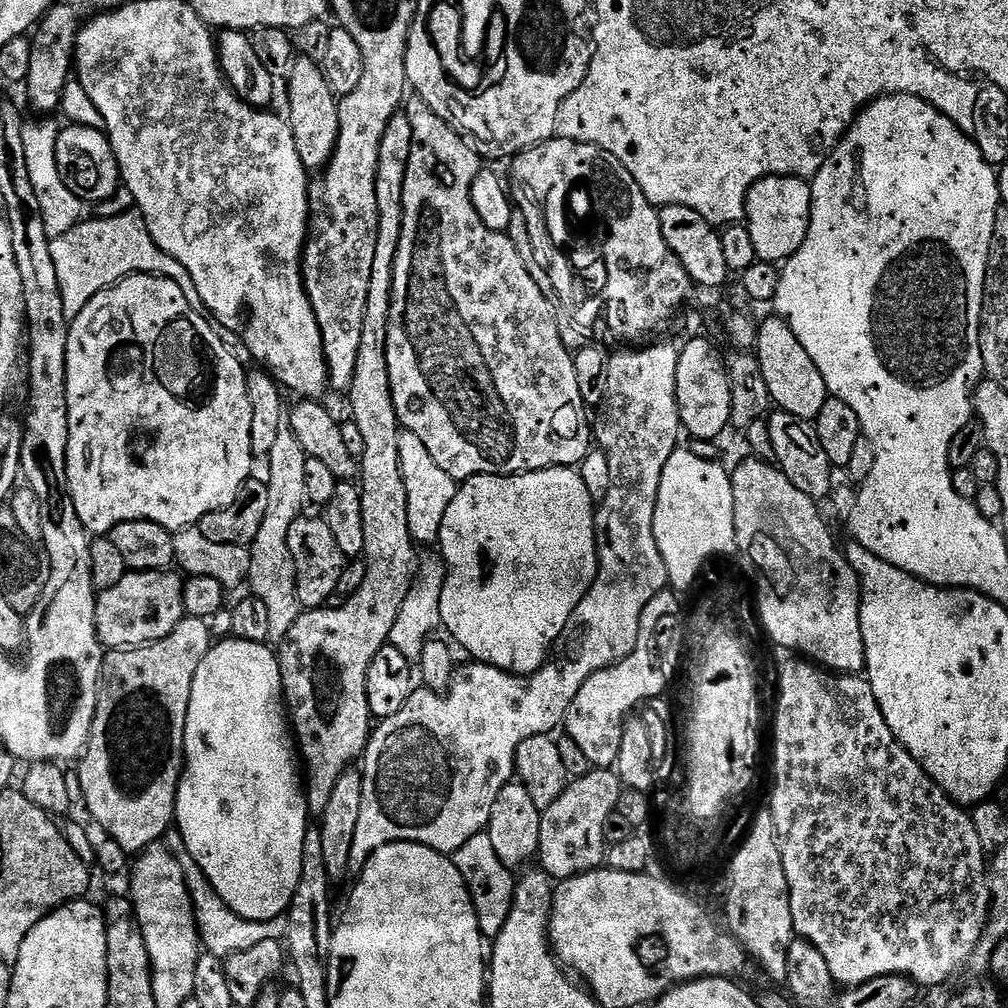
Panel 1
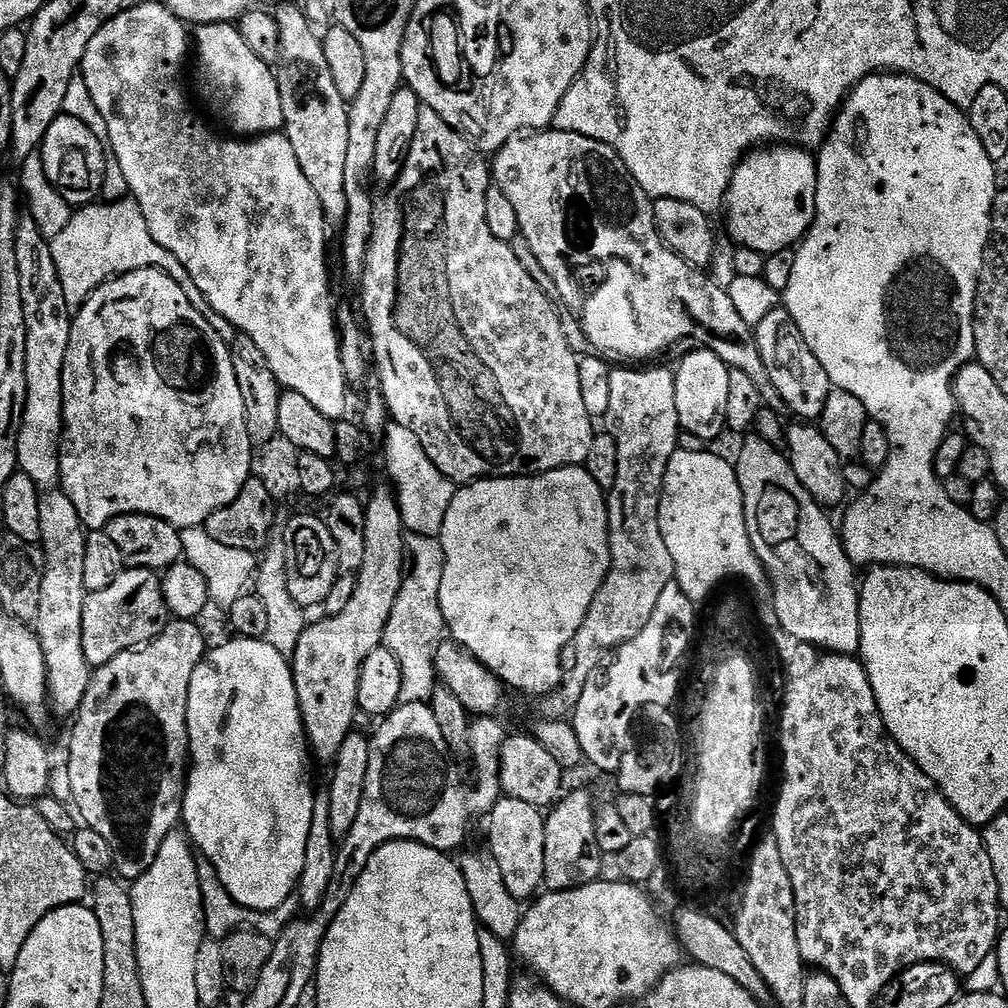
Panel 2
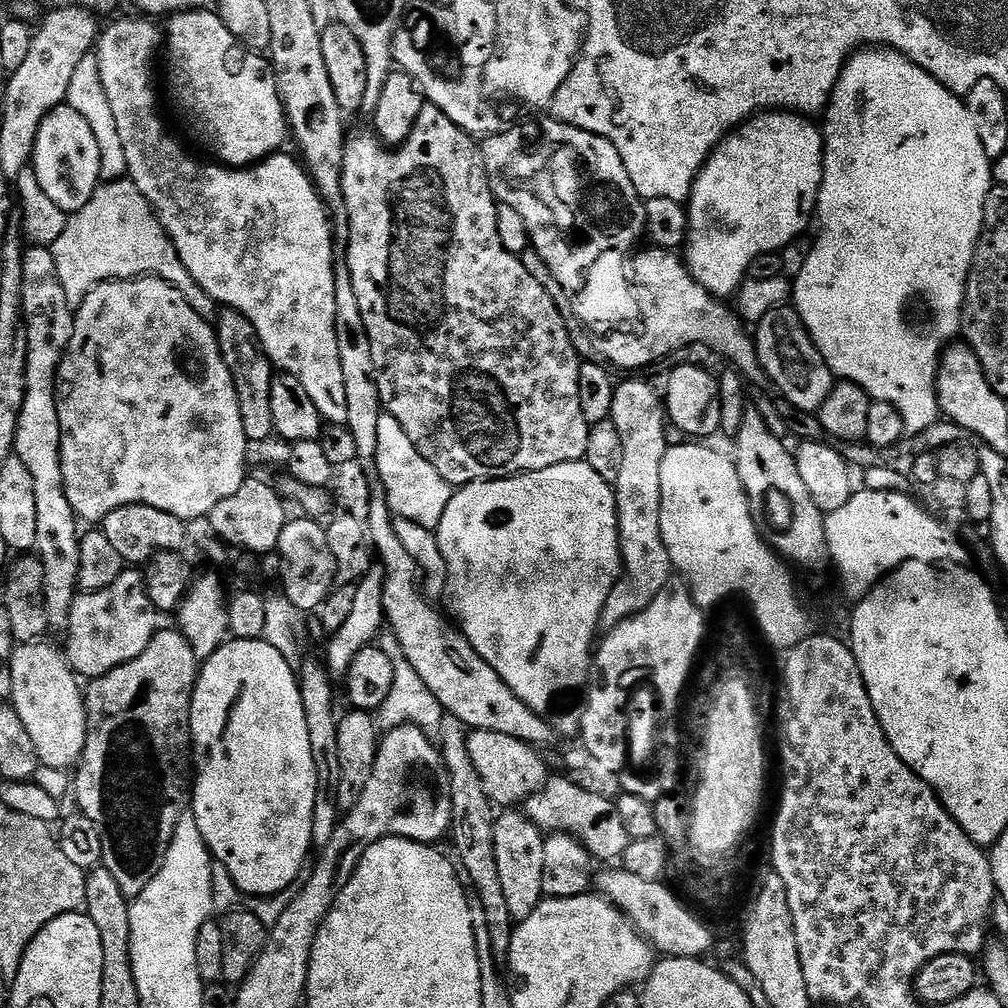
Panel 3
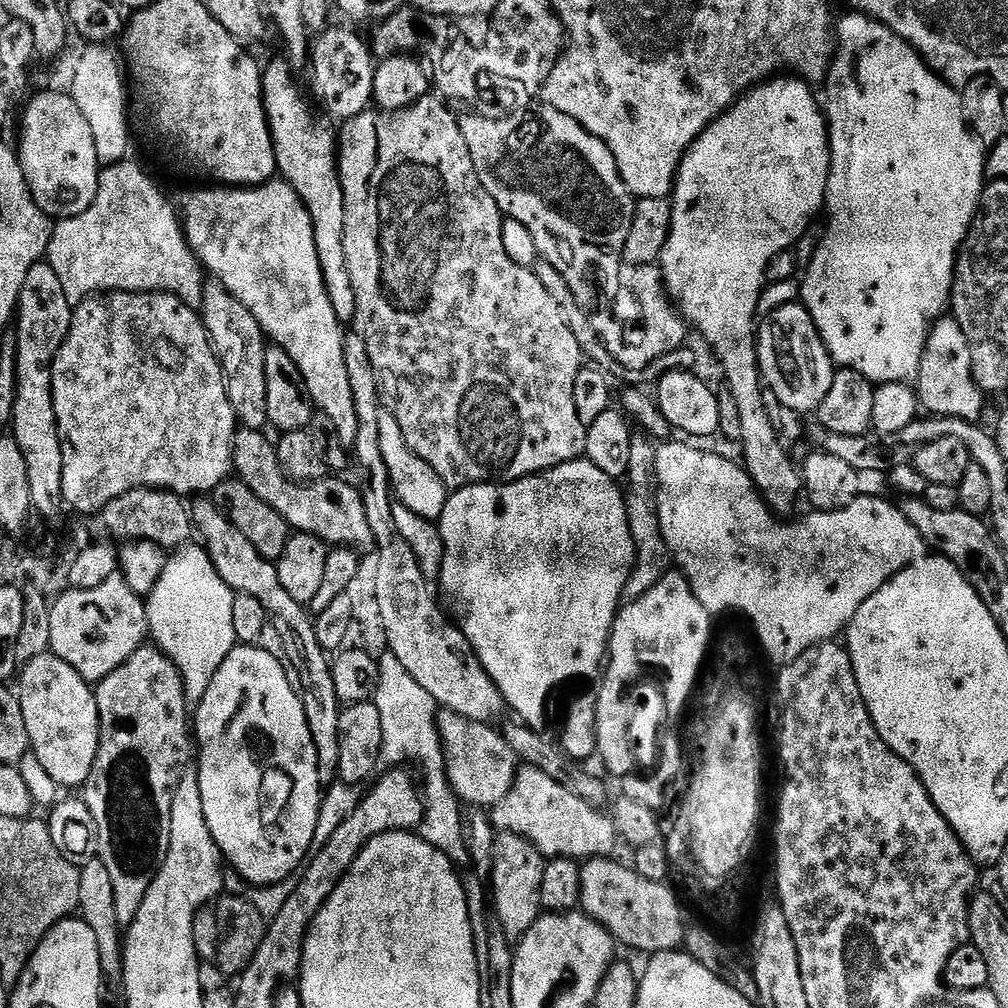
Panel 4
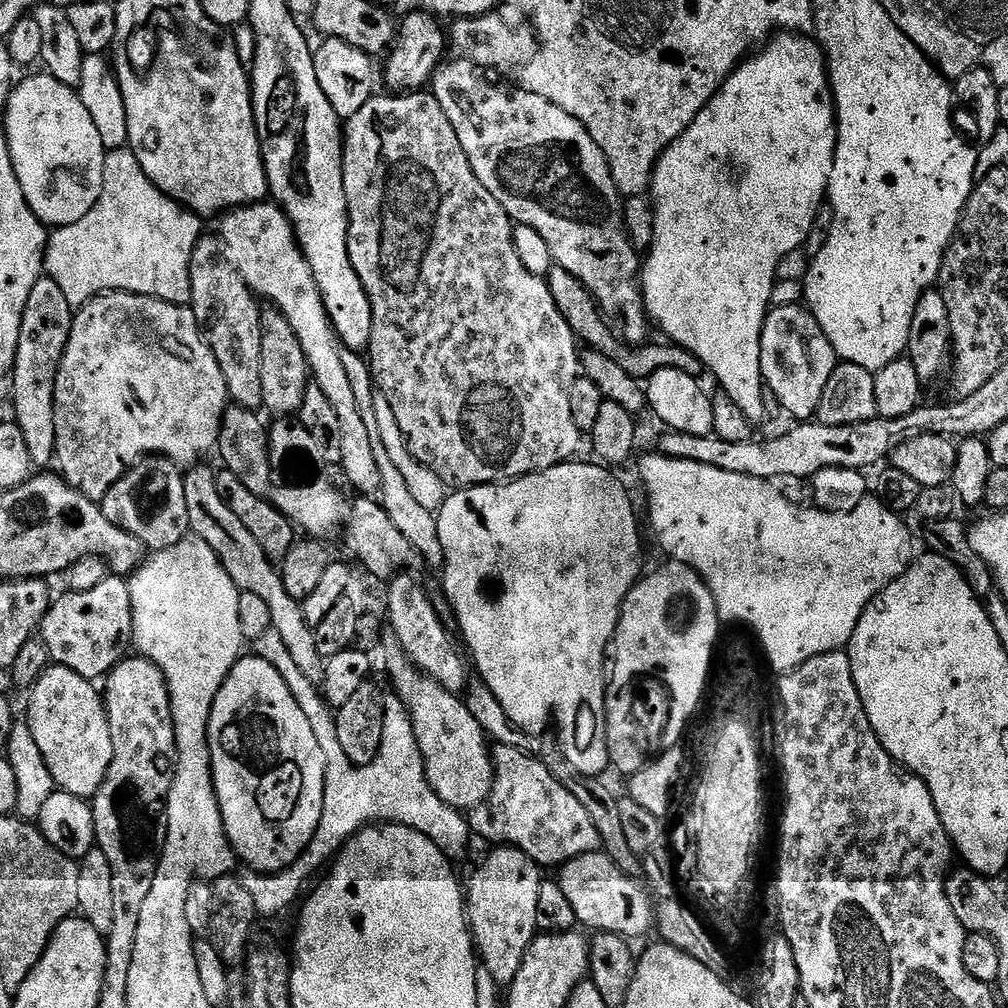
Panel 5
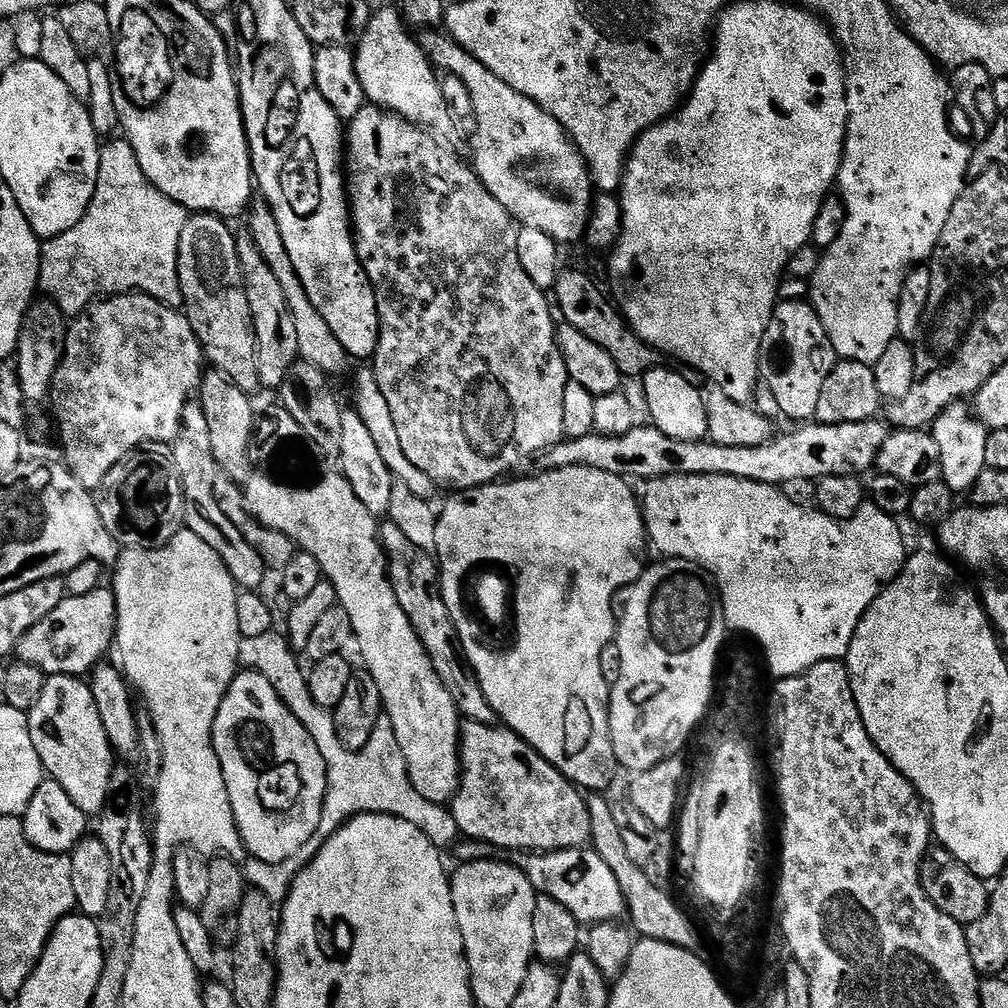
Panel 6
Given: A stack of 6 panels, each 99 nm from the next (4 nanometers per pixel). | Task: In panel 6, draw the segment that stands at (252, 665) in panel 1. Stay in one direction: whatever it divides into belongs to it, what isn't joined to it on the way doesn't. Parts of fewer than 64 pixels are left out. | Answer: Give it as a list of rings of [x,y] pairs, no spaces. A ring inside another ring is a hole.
[[[240,670],[232,680],[226,698],[222,700],[222,706],[218,708],[212,741],[218,762],[222,762],[230,804],[249,857],[277,864],[298,854],[298,850],[302,850],[302,846],[314,838],[314,830],[318,830],[318,822],[322,822],[322,806],[328,785],[326,762],[322,762],[322,754],[318,746],[314,746],[314,738],[306,734],[306,726],[302,726],[302,722],[290,714],[282,698],[278,698],[278,690],[270,686],[268,679],[262,678],[262,674],[257,672]]]

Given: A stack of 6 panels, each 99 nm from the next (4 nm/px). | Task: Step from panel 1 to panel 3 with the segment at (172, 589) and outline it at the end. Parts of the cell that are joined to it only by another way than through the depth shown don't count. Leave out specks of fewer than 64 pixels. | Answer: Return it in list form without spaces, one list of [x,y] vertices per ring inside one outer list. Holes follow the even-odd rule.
[[[125,570],[112,585],[97,592],[81,591],[70,606],[66,659],[77,677],[95,678],[119,664],[138,658],[156,637],[158,613],[150,602],[146,576],[140,570]]]

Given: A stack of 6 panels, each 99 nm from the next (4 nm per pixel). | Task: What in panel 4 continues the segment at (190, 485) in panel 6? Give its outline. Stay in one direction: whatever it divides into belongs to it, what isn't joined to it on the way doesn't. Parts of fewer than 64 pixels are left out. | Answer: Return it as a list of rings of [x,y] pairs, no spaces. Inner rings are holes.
[[[196,498],[191,501],[190,515],[195,531],[202,541],[202,547],[208,551],[222,582],[230,586],[233,593],[250,594],[250,598],[258,598],[268,615],[268,623],[282,638],[283,659],[287,667],[294,673],[298,685],[300,701],[304,704],[306,722],[310,726],[310,734],[314,738],[314,746],[318,754],[318,778],[321,785],[331,786],[337,783],[340,771],[340,755],[338,754],[338,718],[342,705],[338,698],[338,690],[334,690],[334,674],[329,653],[318,646],[318,634],[309,609],[303,604],[294,602],[290,594],[282,586],[278,578],[278,570],[273,561],[262,558],[258,550],[254,550],[250,538],[228,521],[221,505],[212,498]]]

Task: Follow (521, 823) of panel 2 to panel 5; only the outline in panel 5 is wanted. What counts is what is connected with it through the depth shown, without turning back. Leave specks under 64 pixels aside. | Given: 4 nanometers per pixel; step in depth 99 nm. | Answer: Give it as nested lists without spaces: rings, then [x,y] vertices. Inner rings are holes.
[[[496,846],[491,851],[479,862],[476,873],[466,884],[468,926],[472,929],[472,943],[479,963],[490,970],[496,984],[510,986],[522,966],[526,950],[538,935],[538,890],[542,872],[522,850]]]

